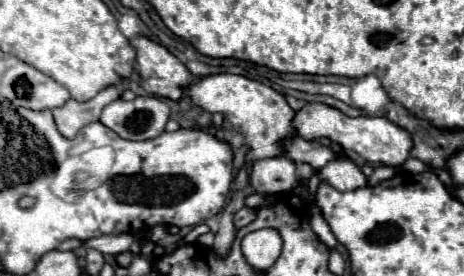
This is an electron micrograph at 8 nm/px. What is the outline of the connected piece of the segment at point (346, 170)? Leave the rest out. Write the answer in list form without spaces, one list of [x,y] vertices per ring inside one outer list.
[[[346,157],[334,159],[324,169],[320,169],[320,179],[340,191],[352,191],[352,189],[364,187],[368,183],[368,179],[360,171],[360,167]]]

